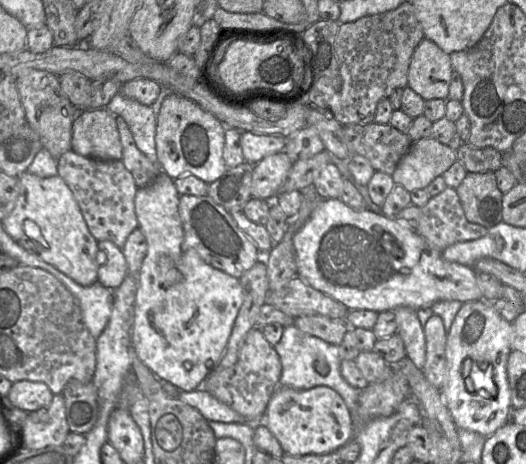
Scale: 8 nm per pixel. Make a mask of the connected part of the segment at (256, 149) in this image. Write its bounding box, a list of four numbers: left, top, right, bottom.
[241,132,286,164]

